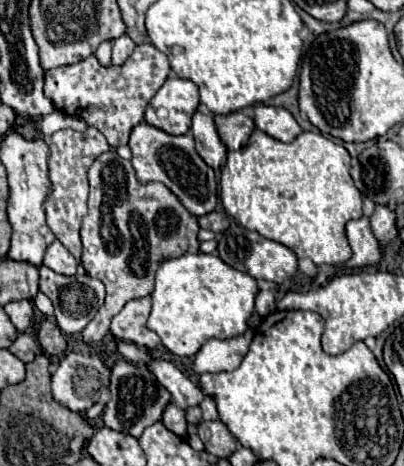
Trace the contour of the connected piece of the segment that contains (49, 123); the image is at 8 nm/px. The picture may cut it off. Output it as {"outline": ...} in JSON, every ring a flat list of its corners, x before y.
{"outline":[[53,110,51,114,41,116,39,120,29,120,29,122,33,122,33,124,37,126,37,130,39,130,45,138,49,138,53,132,57,132,57,130,61,130,61,128,73,128,73,130,81,130,81,132,87,128,81,118,65,116,65,114,59,112,59,110]]}

